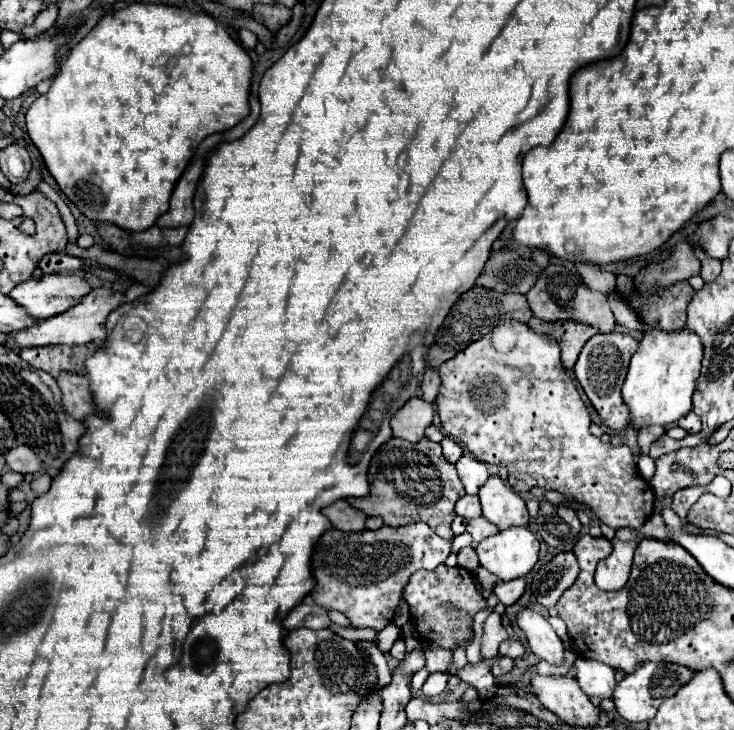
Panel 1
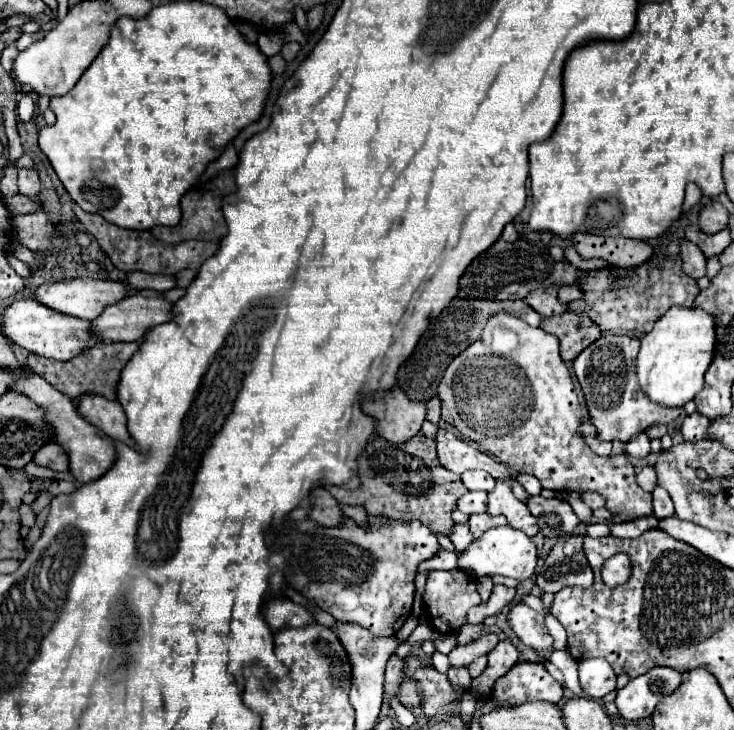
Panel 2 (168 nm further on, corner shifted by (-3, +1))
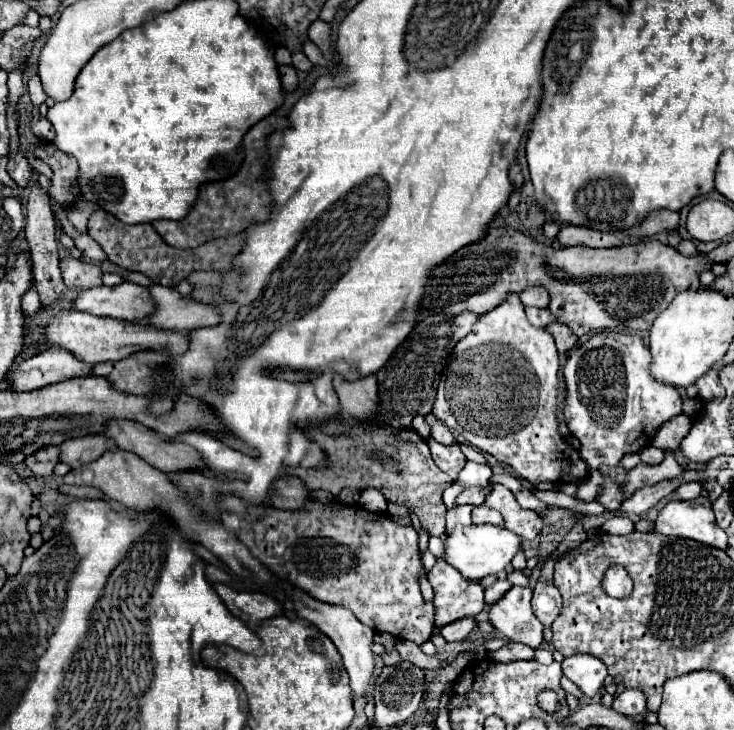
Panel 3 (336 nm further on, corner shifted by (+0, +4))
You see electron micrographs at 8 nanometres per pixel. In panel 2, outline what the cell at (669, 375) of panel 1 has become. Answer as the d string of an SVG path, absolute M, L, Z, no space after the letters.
M672 307L672 311L666 311L654 325L654 329L644 335L642 347L638 353L638 383L642 391L656 403L664 403L668 407L684 407L688 401L694 399L694 395L704 387L704 373L712 363L714 355L714 337L716 325L712 315L706 311L698 311L696 307Z

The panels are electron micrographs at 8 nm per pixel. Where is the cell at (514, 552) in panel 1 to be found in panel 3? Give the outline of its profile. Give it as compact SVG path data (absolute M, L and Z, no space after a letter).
M459 526L445 540L445 562L449 562L453 568L457 568L465 578L469 578L469 580L481 580L483 576L499 574L501 570L505 570L505 566L511 564L513 556L519 550L521 550L521 538L517 534L513 534L511 530L503 528L503 526Z

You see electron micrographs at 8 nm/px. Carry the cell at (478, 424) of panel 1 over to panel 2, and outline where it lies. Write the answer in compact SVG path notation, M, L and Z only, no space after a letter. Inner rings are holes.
M496 313L484 327L482 339L464 349L446 369L438 397L442 401L442 419L454 425L462 437L478 443L482 451L492 453L502 463L510 465L518 473L534 475L544 489L562 493L586 493L596 491L606 499L606 507L620 519L634 519L652 513L652 495L642 491L636 483L636 471L628 461L628 455L600 457L578 435L580 403L574 393L568 367L558 355L558 339L540 327L534 329L522 319L510 313ZM520 371L526 381L520 381ZM528 381L532 387L532 409L528 413Z

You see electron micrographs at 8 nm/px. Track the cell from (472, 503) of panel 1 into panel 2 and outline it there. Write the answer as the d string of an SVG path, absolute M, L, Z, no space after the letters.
M468 491L464 497L458 499L458 509L466 515L484 513L486 511L486 495L484 491Z

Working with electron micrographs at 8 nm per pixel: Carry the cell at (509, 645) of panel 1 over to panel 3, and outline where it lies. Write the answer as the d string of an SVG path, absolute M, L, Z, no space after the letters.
M507 642L505 646L501 646L499 650L491 652L489 658L493 662L515 662L515 660L531 660L533 658L533 650L525 644L517 644L517 642Z

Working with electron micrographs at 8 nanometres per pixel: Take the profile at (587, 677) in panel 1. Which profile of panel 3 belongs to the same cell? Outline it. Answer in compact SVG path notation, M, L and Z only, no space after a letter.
M589 654L569 656L561 662L561 666L563 666L563 674L571 682L575 682L585 696L593 698L603 688L607 668L595 656L589 656Z

